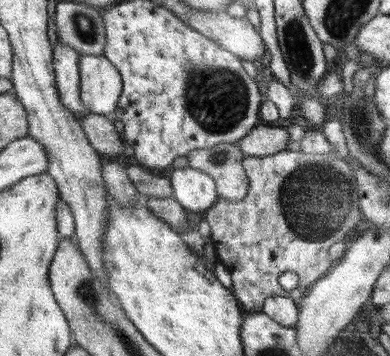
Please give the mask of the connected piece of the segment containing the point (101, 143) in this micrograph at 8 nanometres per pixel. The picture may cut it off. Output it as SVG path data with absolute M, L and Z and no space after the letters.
M89 112L80 117L80 123L90 145L101 157L110 158L117 157L118 154L123 155L125 143L120 140L112 117Z

